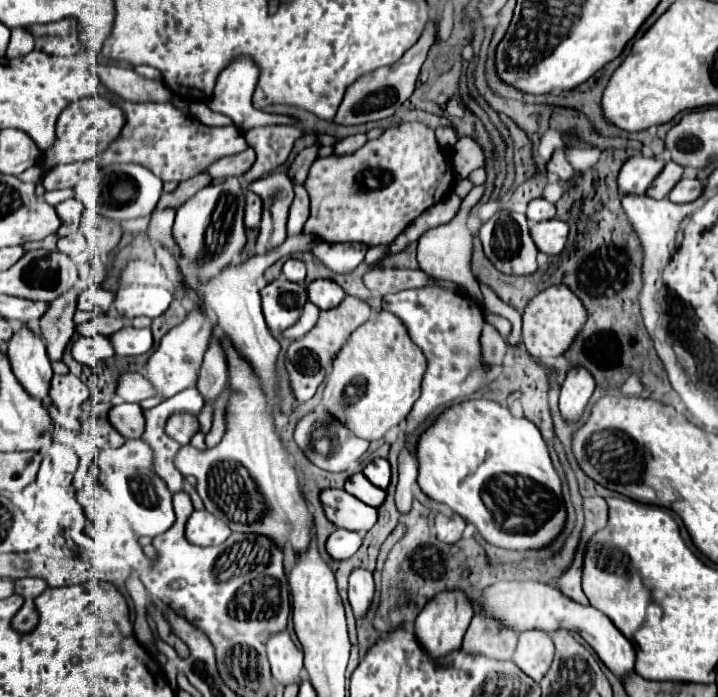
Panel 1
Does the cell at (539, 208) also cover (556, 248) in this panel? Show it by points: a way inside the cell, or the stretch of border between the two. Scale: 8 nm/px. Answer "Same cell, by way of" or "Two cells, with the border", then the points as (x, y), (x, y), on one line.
Two cells, with the border (530, 223), (549, 221), (555, 219), (558, 216)

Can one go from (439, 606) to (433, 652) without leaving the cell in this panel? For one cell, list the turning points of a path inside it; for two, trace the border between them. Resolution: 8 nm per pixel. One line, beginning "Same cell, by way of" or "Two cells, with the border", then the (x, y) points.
Same cell, by way of (435, 634)

